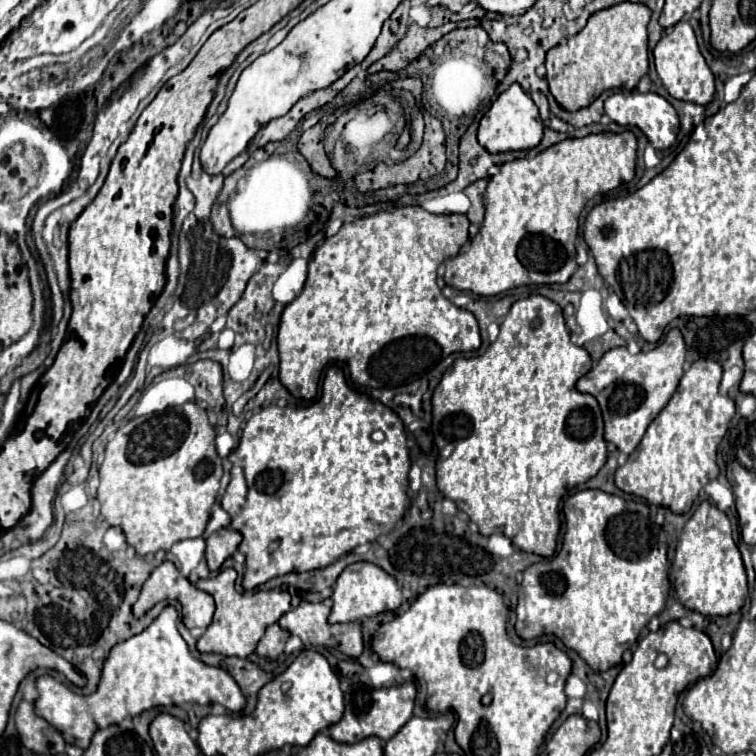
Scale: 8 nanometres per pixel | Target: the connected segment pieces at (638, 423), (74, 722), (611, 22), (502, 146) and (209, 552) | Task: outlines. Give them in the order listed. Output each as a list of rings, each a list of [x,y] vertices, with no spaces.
[[[678,329],[668,331],[664,341],[646,353],[630,355],[626,347],[614,347],[584,377],[578,379],[576,389],[596,397],[604,417],[604,439],[614,443],[622,453],[630,455],[640,443],[646,427],[656,419],[668,403],[682,377],[686,345]]]
[[[166,607],[154,621],[152,625],[140,633],[134,635],[122,643],[118,643],[102,669],[102,679],[100,685],[96,689],[96,693],[92,695],[76,695],[72,691],[68,691],[68,687],[64,687],[62,683],[58,683],[54,677],[46,675],[40,677],[36,681],[38,687],[38,701],[34,703],[34,709],[38,713],[38,717],[46,719],[50,725],[54,725],[54,729],[58,729],[64,737],[64,741],[68,745],[76,745],[80,749],[88,749],[92,735],[98,729],[106,729],[110,725],[118,725],[122,723],[122,719],[126,717],[138,717],[148,709],[154,707],[172,707],[172,705],[184,705],[184,703],[198,703],[198,705],[210,705],[210,703],[220,703],[222,707],[226,707],[232,713],[240,713],[246,707],[246,699],[240,691],[240,687],[236,685],[236,681],[220,667],[208,667],[202,661],[198,661],[196,657],[190,655],[186,641],[182,639],[182,635],[176,629],[176,621],[178,621],[178,613],[174,607]]]
[[[618,3],[594,13],[580,33],[552,47],[546,55],[546,81],[556,103],[566,111],[578,111],[608,89],[634,91],[648,73],[648,21],[650,9],[646,5]]]
[[[514,83],[504,93],[498,95],[498,99],[490,105],[490,109],[480,119],[478,143],[484,149],[488,149],[490,153],[526,151],[526,149],[532,149],[540,143],[542,131],[544,131],[544,125],[542,125],[542,119],[538,115],[538,107],[530,99],[530,95],[526,95],[522,91],[522,87]]]
[[[220,529],[214,531],[206,539],[206,563],[210,571],[218,571],[222,563],[238,549],[242,535],[234,529]]]

